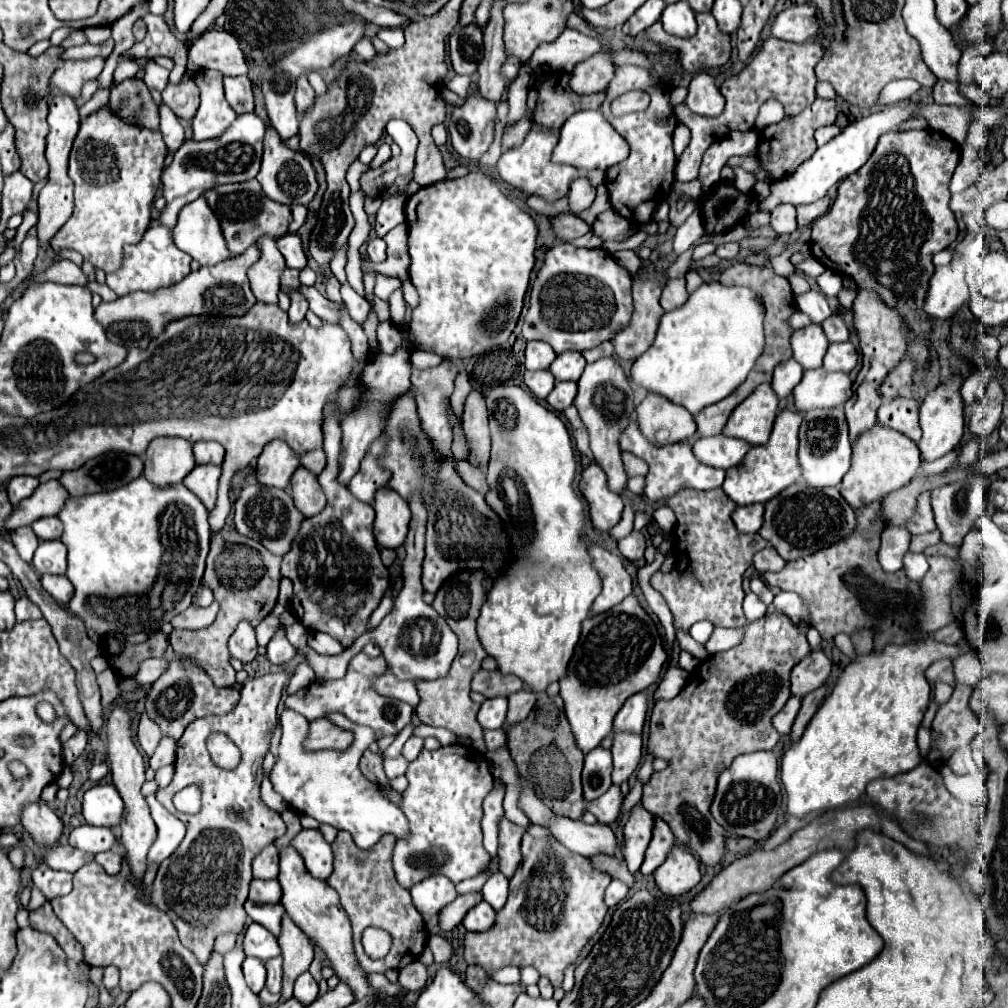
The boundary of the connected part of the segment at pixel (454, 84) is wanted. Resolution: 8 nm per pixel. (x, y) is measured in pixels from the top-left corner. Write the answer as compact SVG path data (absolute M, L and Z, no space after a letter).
M454 76L454 78L446 84L446 88L452 90L452 92L456 92L456 94L462 98L462 96L466 96L466 92L468 92L470 80L472 80L472 76Z

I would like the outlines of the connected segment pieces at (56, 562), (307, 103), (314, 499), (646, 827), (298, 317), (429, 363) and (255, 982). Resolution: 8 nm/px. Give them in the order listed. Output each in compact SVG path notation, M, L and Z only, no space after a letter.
M60 540L40 542L32 566L38 574L66 574L66 548Z
M306 74L300 76L300 80L296 82L296 108L298 108L298 114L302 116L314 102L314 88L310 86Z
M298 466L292 476L292 498L304 516L316 516L326 504L326 496L318 484L318 478L304 466Z
M636 804L630 810L630 818L624 824L624 838L626 838L626 864L630 872L638 872L640 864L644 860L644 852L650 844L652 838L652 828L654 828L654 816Z
M292 294L292 306L288 310L288 316L290 316L290 322L302 322L304 316L306 316L306 310L308 310L308 300L304 300L304 296L300 294Z
M417 350L411 354L410 360L413 366L423 370L440 364L440 362L442 362L442 356L432 354L432 352L428 351Z
M246 958L242 964L242 970L244 970L244 978L246 978L246 984L250 986L250 990L258 994L266 982L264 962L256 960L256 958Z

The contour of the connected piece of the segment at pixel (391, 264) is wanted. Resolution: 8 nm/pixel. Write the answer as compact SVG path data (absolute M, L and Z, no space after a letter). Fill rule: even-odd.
M398 224L384 238L387 243L387 258L382 264L372 264L362 255L362 270L376 270L380 274L394 276L398 280L408 280L408 224Z

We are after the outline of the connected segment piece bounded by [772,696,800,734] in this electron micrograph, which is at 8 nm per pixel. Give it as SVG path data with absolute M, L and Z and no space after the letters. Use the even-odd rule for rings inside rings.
M790 696L788 702L784 704L784 708L772 718L772 724L774 724L774 728L778 730L778 734L788 734L788 732L790 732L798 710L800 710L800 698Z

